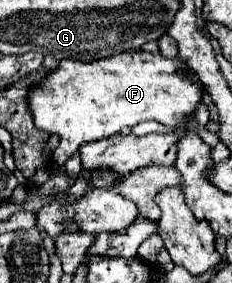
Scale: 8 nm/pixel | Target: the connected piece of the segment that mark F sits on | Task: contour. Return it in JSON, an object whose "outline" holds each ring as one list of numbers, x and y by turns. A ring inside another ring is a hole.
{"outline":[[145,51,133,55,119,53,89,63,61,59,53,71,29,87,27,105,37,129,61,137,63,145,58,145,52,157,64,166,79,145,117,135,123,127,133,127,141,121,153,119,185,131,185,119,195,113,195,105,201,101,201,83,177,75,181,67,185,67,185,61,179,57,165,59,161,53,151,55],[56,150,61,151,63,158,56,155]]}

